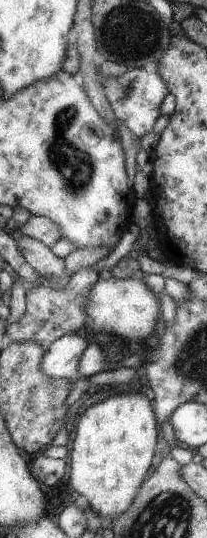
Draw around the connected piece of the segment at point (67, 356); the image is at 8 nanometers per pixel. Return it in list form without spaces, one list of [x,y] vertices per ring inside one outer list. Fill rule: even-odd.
[[[70,334],[47,344],[40,362],[40,371],[54,379],[71,379],[80,376],[78,364],[92,339]]]

